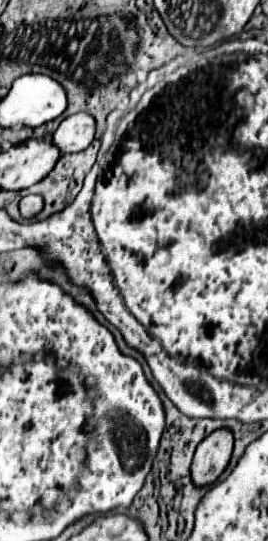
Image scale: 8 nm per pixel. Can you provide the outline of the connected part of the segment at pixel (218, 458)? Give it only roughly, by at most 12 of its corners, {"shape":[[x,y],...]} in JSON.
{"shape":[[231,431],[205,437],[193,457],[191,479],[211,485],[233,453]]}

